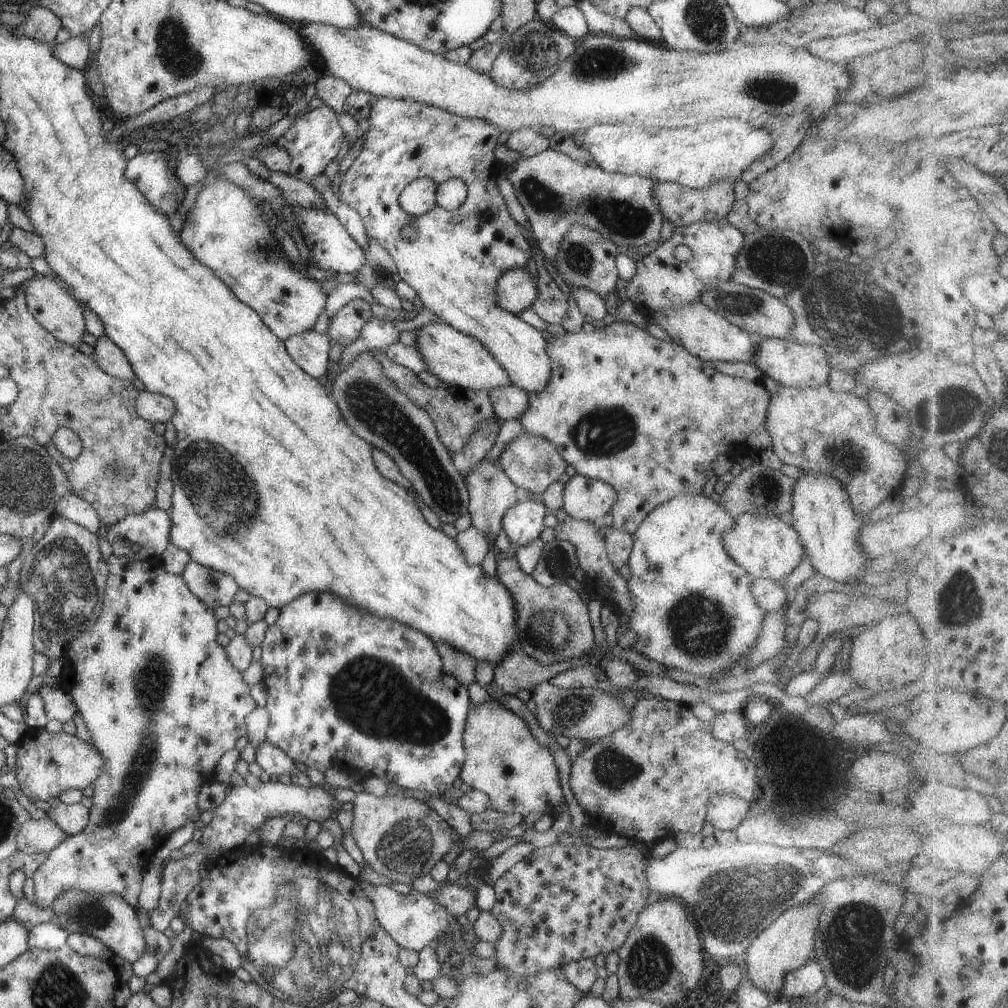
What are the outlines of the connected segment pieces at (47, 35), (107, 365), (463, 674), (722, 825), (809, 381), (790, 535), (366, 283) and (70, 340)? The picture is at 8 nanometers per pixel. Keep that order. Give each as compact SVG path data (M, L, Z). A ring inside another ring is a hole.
M36 7L28 12L26 18L27 20L24 22L24 24L15 29L10 28L10 30L15 30L16 34L18 35L28 36L28 38L35 38L37 41L42 41L48 43L49 45L54 44L56 34L58 34L58 30L62 28L63 23L50 9Z
M100 337L93 347L96 364L105 370L106 374L117 379L133 380L137 378L129 365L126 355L109 338Z
M435 643L443 660L443 671L460 681L466 688L475 680L476 661L465 652L456 650L448 643Z
M734 793L717 794L707 802L707 821L715 830L735 830L746 816L748 805Z
M759 338L759 345L755 348L755 359L753 363L758 370L766 376L770 376L772 380L776 380L780 385L794 387L797 389L809 389L827 384L828 375L832 370L827 352L819 346L800 344L790 340L790 338Z
M745 512L735 518L735 527L723 534L723 545L734 562L755 579L782 582L798 566L803 544L791 522L778 515Z
M372 237L368 239L368 247L362 249L365 263L353 274L353 283L360 284L369 291L379 284L381 287L394 290L401 280L394 259L378 241L374 241Z
M34 275L23 283L27 296L27 305L32 314L39 319L39 323L59 341L69 345L77 345L82 341L85 332L86 319L84 310L78 301L68 292L66 284L54 276Z

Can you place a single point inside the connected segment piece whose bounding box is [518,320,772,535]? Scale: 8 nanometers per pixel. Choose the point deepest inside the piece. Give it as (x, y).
(644, 415)

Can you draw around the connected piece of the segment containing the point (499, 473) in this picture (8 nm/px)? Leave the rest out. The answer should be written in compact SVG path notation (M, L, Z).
M484 460L474 464L467 475L463 476L463 479L469 492L471 524L484 534L491 534L491 540L494 544L497 534L503 528L502 517L504 512L518 502L516 498L517 486L497 463L489 463Z

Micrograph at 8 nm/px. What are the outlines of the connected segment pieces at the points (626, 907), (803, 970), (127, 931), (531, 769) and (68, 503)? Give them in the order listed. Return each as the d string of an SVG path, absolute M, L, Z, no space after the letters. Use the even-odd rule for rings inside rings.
M557 842L534 849L492 885L496 901L489 911L502 929L493 952L497 968L516 978L530 977L578 959L592 959L598 954L617 951L624 944L650 896L645 871L649 858L647 846L638 846L632 842L622 848L607 849L581 843L567 846Z
M816 960L806 961L800 968L788 973L784 977L784 986L781 988L783 999L806 999L812 993L825 986L825 974Z
M68 889L55 898L53 905L49 906L57 916L57 924L70 933L82 933L100 939L104 946L110 947L115 955L119 954L124 960L133 962L140 958L146 948L145 934L138 921L137 910L131 907L120 895L104 895L89 893L80 889Z
M491 699L471 707L465 720L463 745L466 756L459 777L473 789L485 792L490 797L491 808L500 812L520 812L524 817L534 811L555 817L563 810L566 798L559 785L556 762L550 750L532 735L522 717L503 704L499 705Z
M72 493L57 502L55 512L56 516L65 516L68 520L87 528L92 534L97 534L101 525L97 510L89 502Z

